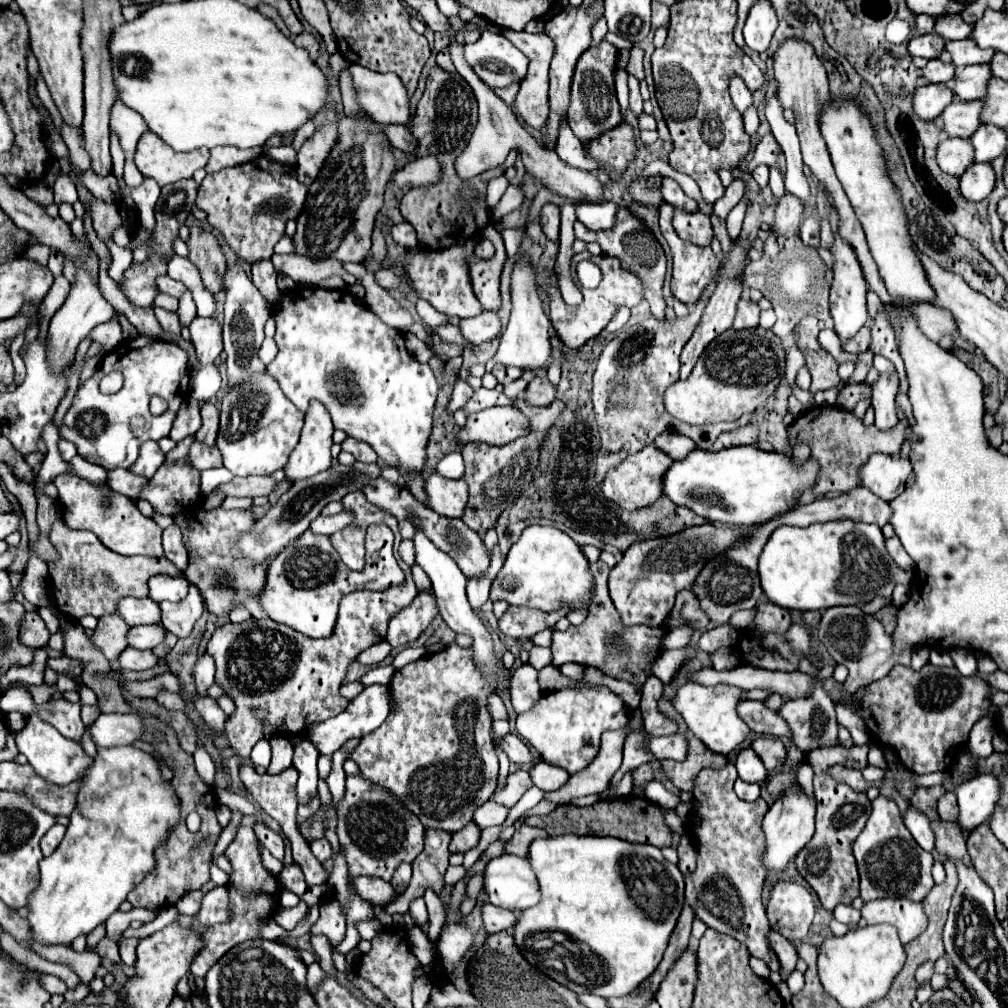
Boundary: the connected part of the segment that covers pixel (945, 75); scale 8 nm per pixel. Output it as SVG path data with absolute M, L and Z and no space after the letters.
M940 58L936 60L928 60L928 64L922 68L922 76L932 82L932 84L938 84L938 82L948 82L954 78L954 66L950 62L944 62Z

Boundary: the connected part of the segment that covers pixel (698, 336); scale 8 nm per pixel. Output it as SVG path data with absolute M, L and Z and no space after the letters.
M736 246L736 248L730 252L730 260L726 262L726 266L724 266L724 270L722 270L722 278L718 280L716 288L714 288L712 294L710 294L708 306L706 306L706 310L704 310L704 314L702 314L702 320L700 320L698 328L694 330L692 338L686 342L686 346L684 346L684 350L682 350L682 356L680 356L680 364L682 364L682 366L680 366L680 380L684 380L684 378L690 376L690 372L692 372L692 368L694 368L698 356L704 352L704 348L706 348L716 336L720 336L722 332L726 332L726 330L732 326L732 320L734 320L734 314L736 314L736 304L738 304L740 292L742 292L742 286L740 286L738 276L740 276L744 264L746 264L746 252L744 252L740 246Z

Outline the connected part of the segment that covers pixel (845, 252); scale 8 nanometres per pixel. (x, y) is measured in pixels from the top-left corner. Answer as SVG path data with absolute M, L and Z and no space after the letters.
M832 212L830 224L832 224L836 240L834 240L834 248L830 250L832 256L834 256L834 282L832 282L832 288L830 288L830 314L834 318L834 332L838 334L840 342L844 344L846 340L854 338L856 332L868 320L868 314L866 314L866 280L862 276L860 264L858 264L852 248L846 246L844 240L840 240L840 236L836 234L836 222L838 222L836 212Z

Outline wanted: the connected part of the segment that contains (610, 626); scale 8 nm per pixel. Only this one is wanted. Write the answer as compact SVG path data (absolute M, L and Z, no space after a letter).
M604 562L590 564L590 572L594 576L594 588L590 598L590 612L586 620L578 626L570 625L568 632L554 632L552 634L552 664L562 666L566 662L578 662L584 666L596 666L612 678L626 680L638 688L642 688L648 674L644 670L658 658L662 652L662 640L666 636L664 628L650 628L650 626L622 626L618 612L608 596L608 572L610 568Z

